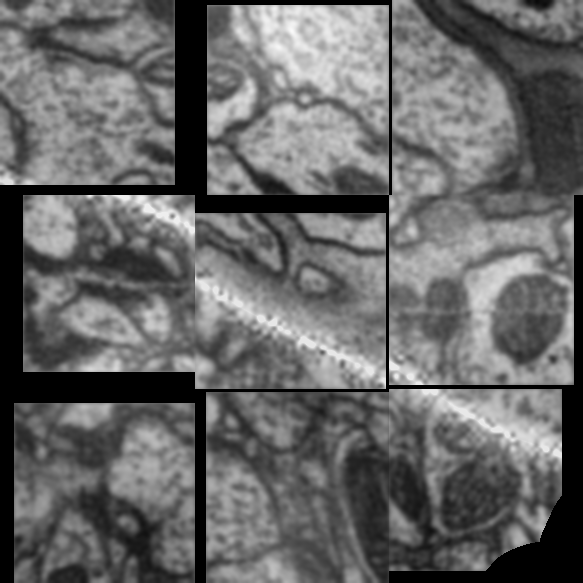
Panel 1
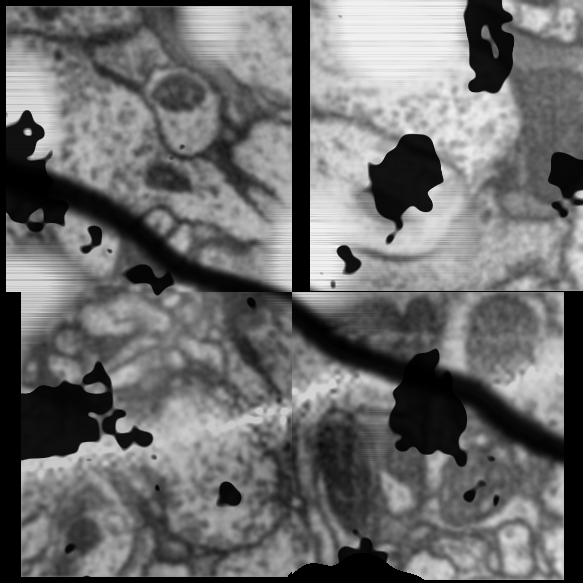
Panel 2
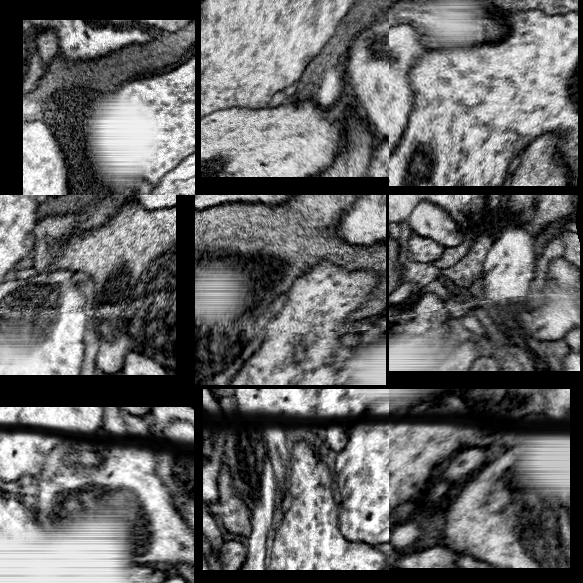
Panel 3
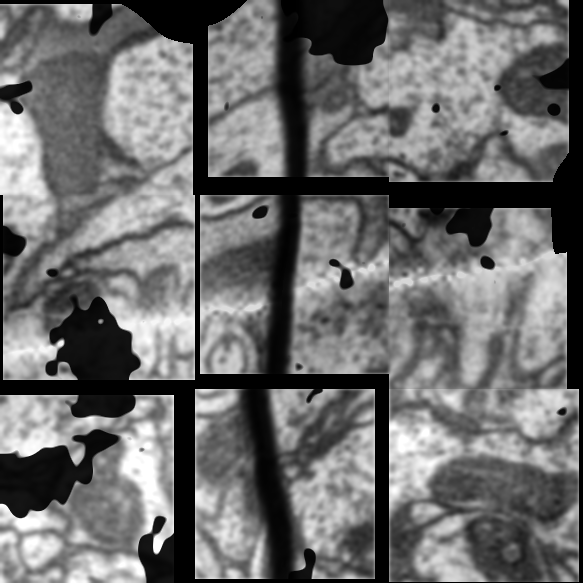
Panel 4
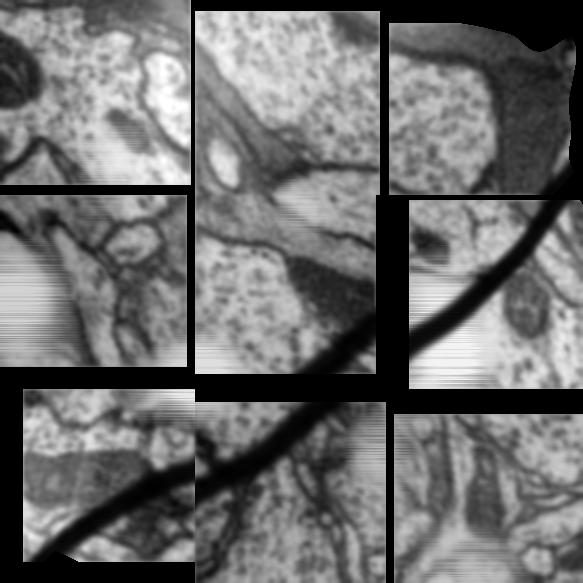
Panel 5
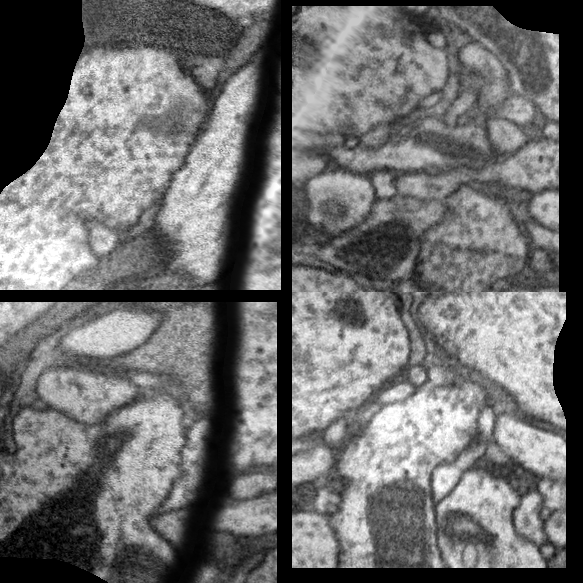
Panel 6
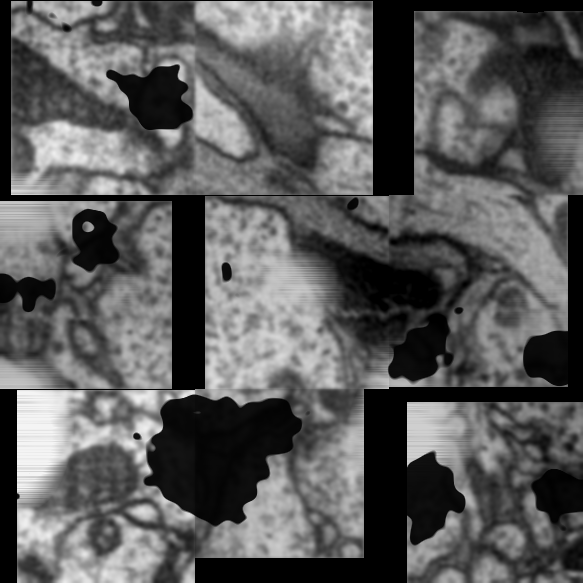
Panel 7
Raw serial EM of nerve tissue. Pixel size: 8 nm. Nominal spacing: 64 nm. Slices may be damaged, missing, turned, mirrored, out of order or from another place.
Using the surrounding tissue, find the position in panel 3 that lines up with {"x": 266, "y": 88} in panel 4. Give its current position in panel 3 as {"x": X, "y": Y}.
{"x": 220, "y": 111}

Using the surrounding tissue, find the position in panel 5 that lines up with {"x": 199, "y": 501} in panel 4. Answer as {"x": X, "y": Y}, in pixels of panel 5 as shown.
{"x": 425, "y": 503}

